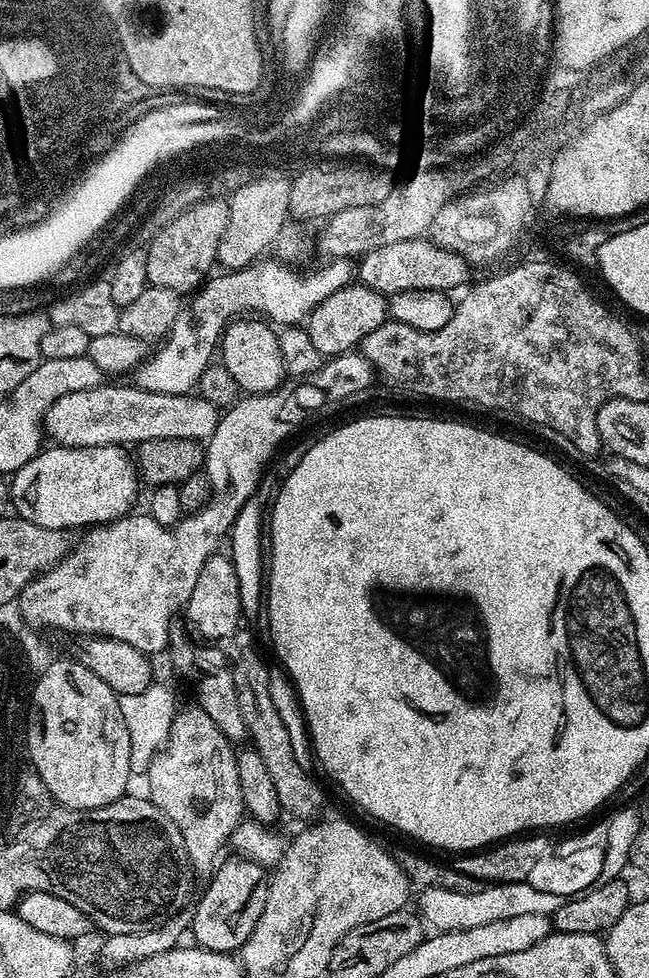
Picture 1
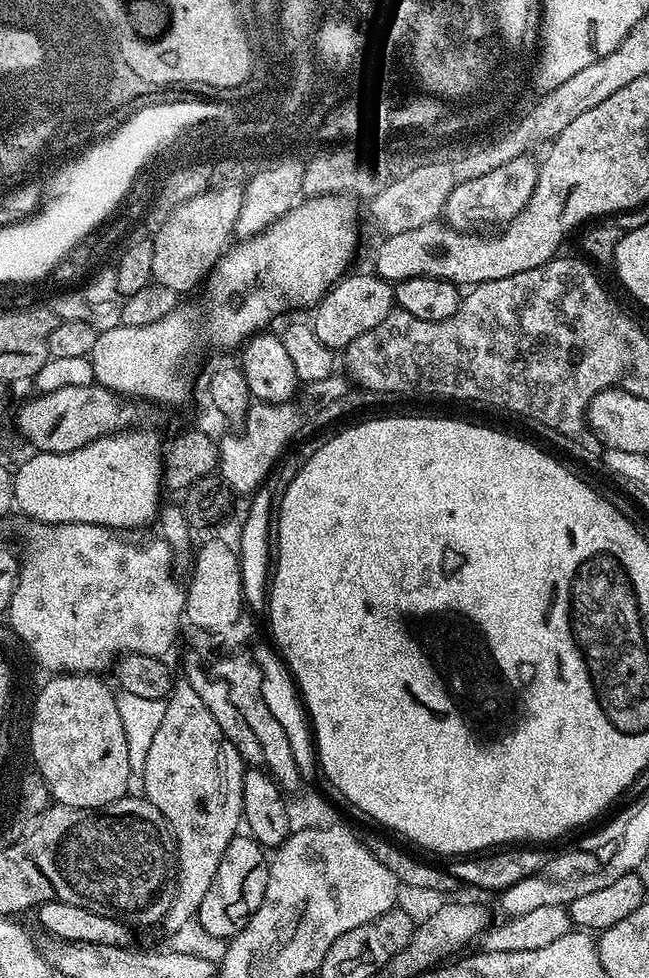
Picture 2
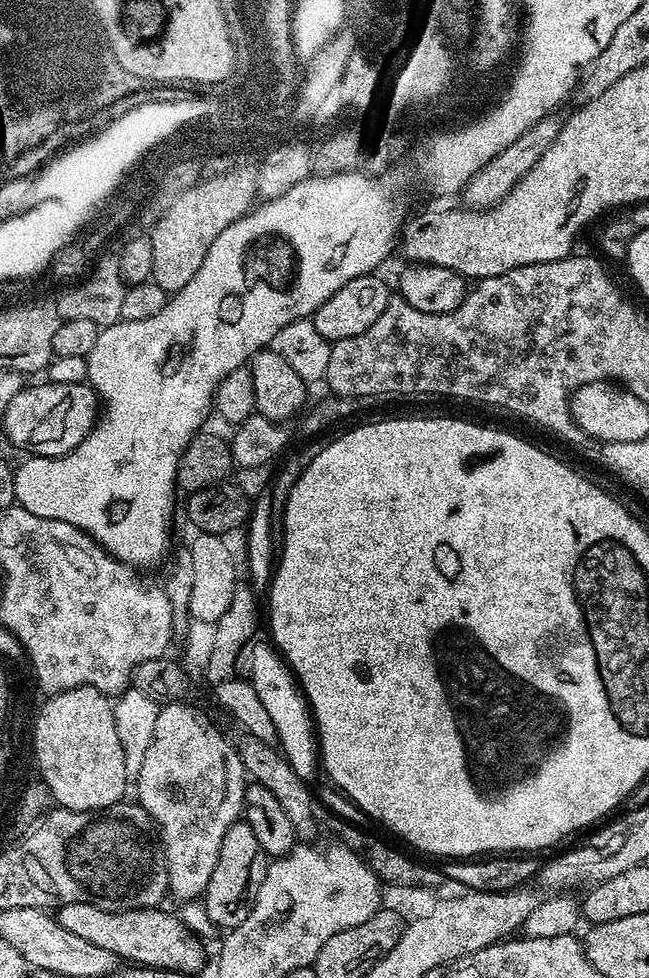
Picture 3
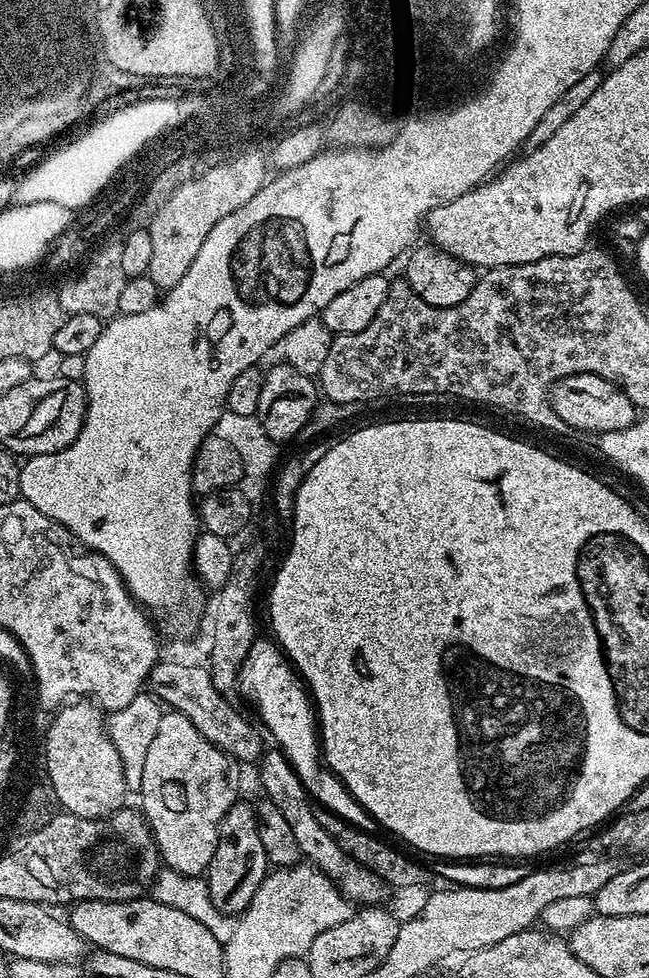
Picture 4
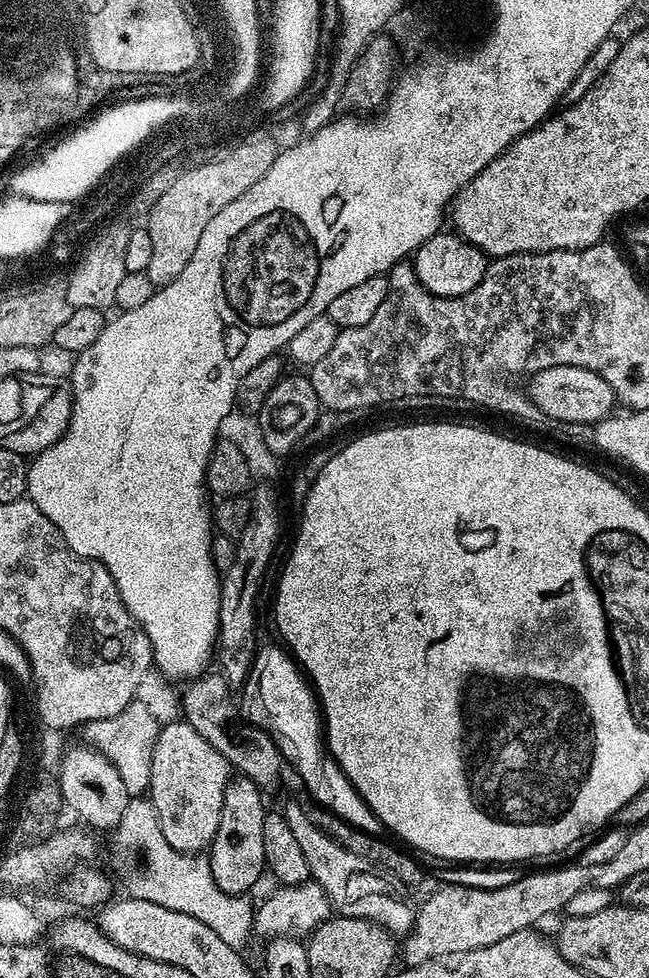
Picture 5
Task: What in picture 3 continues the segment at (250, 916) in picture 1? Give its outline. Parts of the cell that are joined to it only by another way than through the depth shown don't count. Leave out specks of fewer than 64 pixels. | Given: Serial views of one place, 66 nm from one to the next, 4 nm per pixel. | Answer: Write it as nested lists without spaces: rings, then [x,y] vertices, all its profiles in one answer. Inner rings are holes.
[[[237,822],[226,830],[217,866],[202,895],[203,908],[217,929],[231,930],[246,922],[256,900],[258,886],[262,886],[262,878],[266,878],[269,863],[270,857],[262,850],[254,830],[250,830],[248,824]]]

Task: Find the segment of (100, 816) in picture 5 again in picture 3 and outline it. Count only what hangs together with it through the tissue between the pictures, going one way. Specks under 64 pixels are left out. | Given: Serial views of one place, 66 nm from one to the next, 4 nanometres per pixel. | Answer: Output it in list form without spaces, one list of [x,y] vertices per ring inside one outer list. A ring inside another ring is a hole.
[[[78,686],[78,691],[69,692],[53,700],[40,717],[37,729],[39,757],[34,762],[40,767],[39,779],[48,788],[51,799],[61,808],[75,812],[101,812],[125,799],[130,777],[126,770],[126,758],[122,754],[122,742],[118,742],[118,726],[114,726],[114,704],[109,697],[90,686]]]

